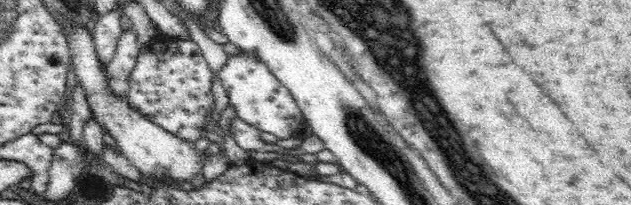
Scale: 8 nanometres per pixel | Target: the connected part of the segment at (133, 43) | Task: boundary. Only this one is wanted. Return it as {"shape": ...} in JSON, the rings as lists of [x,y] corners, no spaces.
{"shape":[[[132,28],[129,31],[122,29],[114,59],[106,67],[109,90],[115,96],[125,97],[125,95],[128,95],[128,80],[132,69],[135,68],[136,56],[139,55],[139,51],[141,51],[141,46],[137,42],[134,29]]]}

